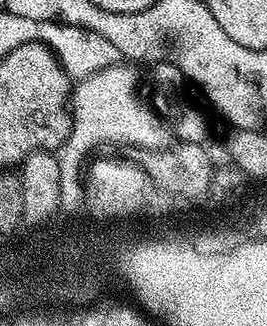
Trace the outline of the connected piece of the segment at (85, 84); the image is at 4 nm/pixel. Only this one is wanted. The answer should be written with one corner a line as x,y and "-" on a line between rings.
127,63
109,65
82,78
71,90
71,134
57,153
60,163
60,206
64,210
80,208
83,200
81,170
88,160
87,152
90,149
95,149
98,145
135,145
138,149
151,150
168,148
168,126
166,129
163,126
164,118
144,98
144,102
139,98
139,81
131,69
134,68

